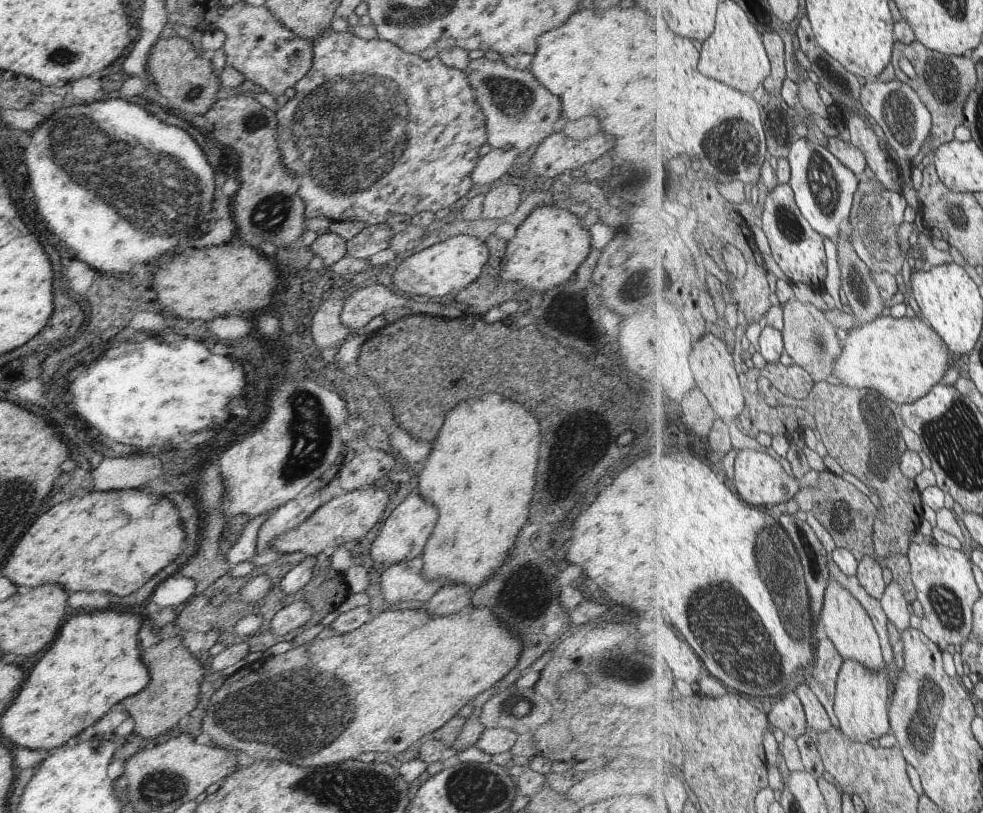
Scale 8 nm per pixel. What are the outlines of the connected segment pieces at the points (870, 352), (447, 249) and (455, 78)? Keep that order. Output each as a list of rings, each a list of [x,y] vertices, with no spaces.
[[[912,314],[903,318],[879,317],[848,331],[836,381],[849,387],[876,390],[900,405],[913,404],[943,382],[951,367],[952,350],[946,344],[943,346],[943,342],[941,335],[922,317]]]
[[[467,234],[448,237],[401,260],[391,273],[391,284],[405,294],[425,296],[426,300],[457,294],[481,274],[487,259],[488,248],[484,240]]]
[[[329,27],[319,34],[319,40],[312,46],[311,68],[292,88],[295,90],[293,97],[276,110],[278,120],[276,139],[280,148],[280,161],[290,175],[299,178],[297,194],[304,202],[304,218],[323,216],[333,222],[358,220],[363,221],[366,226],[376,225],[397,213],[412,216],[421,211],[436,212],[465,196],[474,185],[470,174],[480,159],[479,148],[486,143],[485,117],[475,104],[473,90],[469,87],[466,73],[447,68],[445,64],[441,64],[439,58],[423,60],[418,54],[407,54],[391,42],[377,37],[372,40],[361,40],[353,36],[350,31],[333,32]]]

